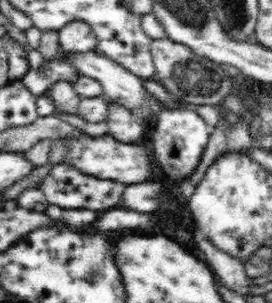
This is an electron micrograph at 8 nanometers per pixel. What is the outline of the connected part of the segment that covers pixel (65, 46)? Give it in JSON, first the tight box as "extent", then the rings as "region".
{"extent":[58,21,98,55],"region":[[[75,21],[58,30],[60,50],[63,55],[85,54],[97,51],[98,40],[91,26],[85,22]]]}

